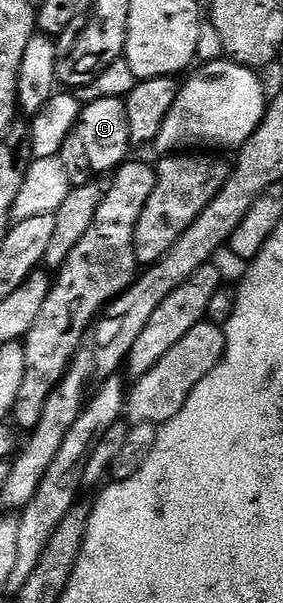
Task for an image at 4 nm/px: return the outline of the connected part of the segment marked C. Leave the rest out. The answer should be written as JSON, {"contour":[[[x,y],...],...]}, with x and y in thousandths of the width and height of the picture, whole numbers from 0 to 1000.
{"contour":[[[353,163],[286,181],[261,212],[223,235],[212,257],[240,282],[251,307],[279,312],[318,299],[399,287],[403,280],[445,270],[463,257],[459,250],[466,250],[466,240],[452,222],[442,164]]]}

